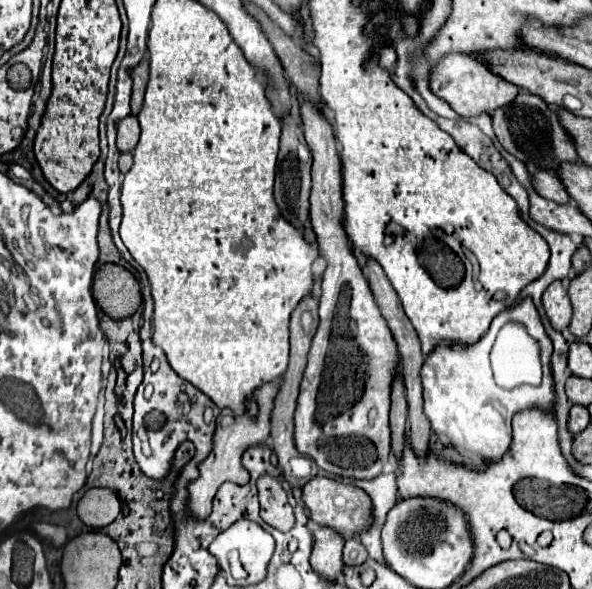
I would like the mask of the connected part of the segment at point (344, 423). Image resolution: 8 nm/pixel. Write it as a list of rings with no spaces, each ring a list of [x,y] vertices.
[[[300,100],[304,136],[314,156],[312,166],[312,196],[310,196],[310,222],[316,234],[320,256],[326,260],[322,274],[322,296],[320,296],[320,324],[308,352],[308,366],[300,384],[300,396],[294,416],[294,442],[300,454],[312,458],[322,470],[342,478],[376,478],[382,474],[384,464],[390,456],[390,384],[398,366],[398,348],[392,332],[382,318],[370,286],[362,274],[362,268],[350,248],[348,234],[344,232],[344,200],[342,200],[342,164],[336,148],[336,138],[330,122],[318,112],[314,102]]]

